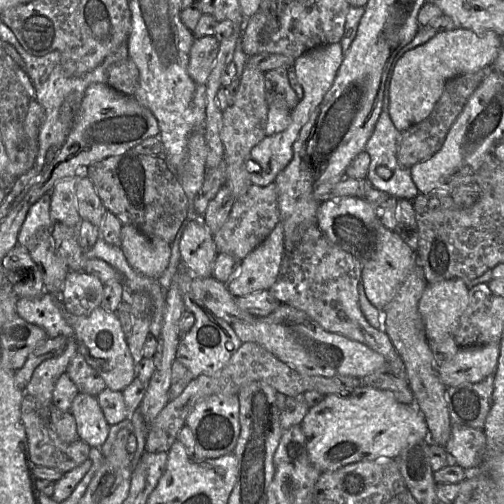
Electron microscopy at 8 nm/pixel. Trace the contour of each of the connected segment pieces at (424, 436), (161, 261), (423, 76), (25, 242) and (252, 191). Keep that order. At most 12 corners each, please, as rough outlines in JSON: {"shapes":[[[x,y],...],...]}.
{"shapes":[[[363,385],[300,427],[322,472],[429,439],[415,401]],[[122,226],[120,248],[137,272],[165,272],[172,244]],[[455,28],[405,53],[389,114],[403,132],[449,79],[490,66],[493,31]],[[50,192],[31,206],[18,235],[31,250],[36,235],[56,222]],[[275,182],[251,185],[213,235],[243,260],[279,217]]]}

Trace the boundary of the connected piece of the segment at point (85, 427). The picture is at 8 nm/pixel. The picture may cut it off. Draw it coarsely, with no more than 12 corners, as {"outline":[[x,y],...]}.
{"outline":[[79,392],[70,413],[80,438],[101,447],[111,425],[95,396]]}

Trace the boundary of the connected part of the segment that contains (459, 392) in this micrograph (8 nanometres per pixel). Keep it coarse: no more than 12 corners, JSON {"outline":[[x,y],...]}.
{"outline":[[494,375],[446,390],[452,424],[483,430]]}

